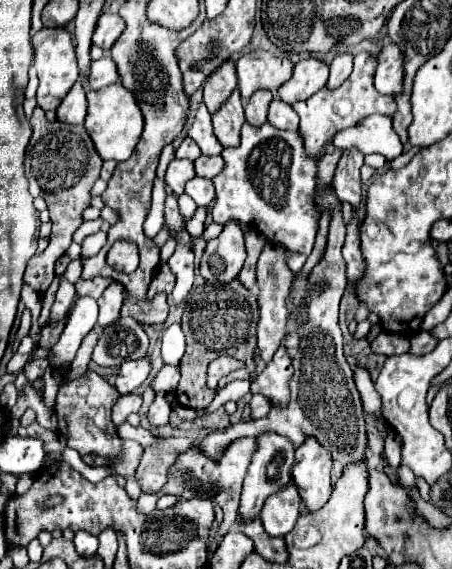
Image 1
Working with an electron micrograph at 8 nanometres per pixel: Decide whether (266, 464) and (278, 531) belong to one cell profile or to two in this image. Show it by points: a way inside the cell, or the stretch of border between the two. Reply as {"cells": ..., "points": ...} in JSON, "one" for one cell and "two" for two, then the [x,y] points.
{"cells":"two","points":[[259,516],[265,501],[273,493],[280,491],[285,485],[292,482]]}

